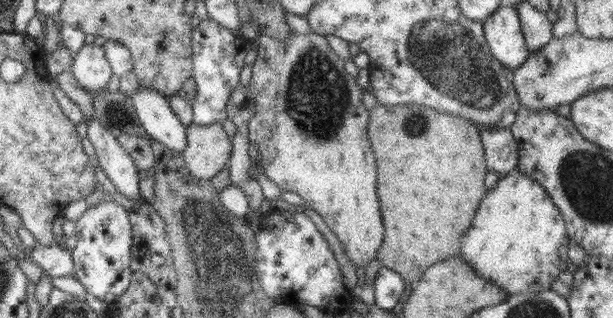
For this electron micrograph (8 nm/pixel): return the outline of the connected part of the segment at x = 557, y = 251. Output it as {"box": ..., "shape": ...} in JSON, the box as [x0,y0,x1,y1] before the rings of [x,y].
{"box":[457,168,570,298],"shape":[[[515,168],[511,174],[501,175],[497,184],[491,190],[486,191],[486,195],[476,208],[471,228],[461,238],[461,246],[457,255],[477,274],[500,286],[509,298],[516,294],[551,289],[552,282],[562,272],[567,271],[570,241],[562,214],[545,189],[534,178]]]}

